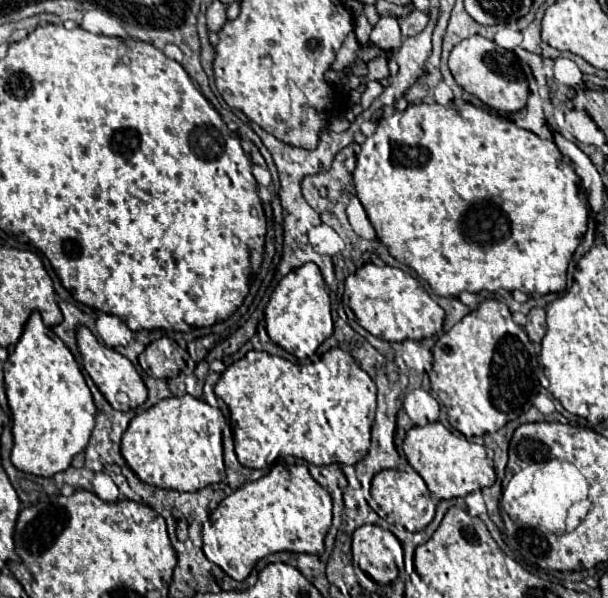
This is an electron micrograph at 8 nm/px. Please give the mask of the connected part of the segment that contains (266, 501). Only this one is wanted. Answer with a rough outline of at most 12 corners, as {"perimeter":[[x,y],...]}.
{"perimeter":[[305,464],[229,494],[202,550],[245,580],[275,552],[321,554],[331,496]]}

